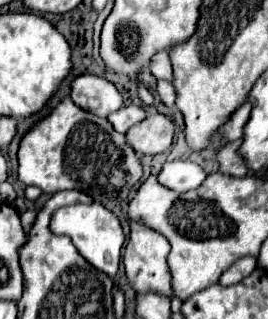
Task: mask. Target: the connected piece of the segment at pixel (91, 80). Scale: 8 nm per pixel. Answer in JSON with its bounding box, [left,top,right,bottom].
[70,73,122,117]

